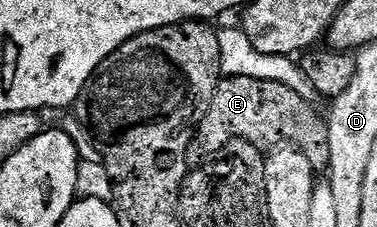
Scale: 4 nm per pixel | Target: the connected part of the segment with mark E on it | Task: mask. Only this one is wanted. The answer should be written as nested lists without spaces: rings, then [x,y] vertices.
[[[231,76],[222,78],[215,89],[215,97],[211,97],[211,105],[207,113],[197,124],[197,132],[193,135],[194,142],[207,141],[224,145],[230,139],[242,139],[248,143],[256,143],[265,149],[272,149],[282,141],[288,141],[292,146],[298,147],[311,161],[314,172],[321,173],[329,165],[329,124],[316,111],[317,108],[312,102],[304,100],[293,89],[279,81],[256,80],[254,77]]]

